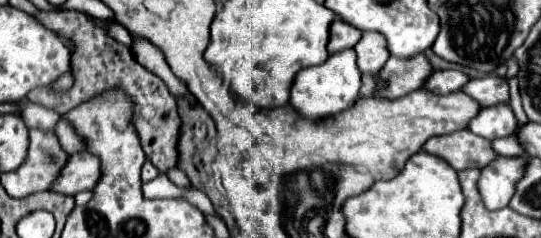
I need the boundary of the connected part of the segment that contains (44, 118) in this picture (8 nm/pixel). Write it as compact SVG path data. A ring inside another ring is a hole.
M26 103L26 109L22 111L22 117L28 125L28 129L40 129L40 131L52 131L56 129L56 123L60 119L60 115L56 111L50 111L42 105L36 105L36 103Z

